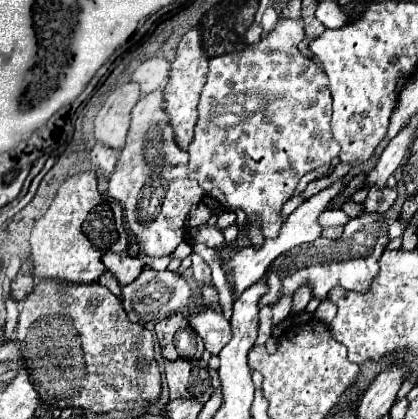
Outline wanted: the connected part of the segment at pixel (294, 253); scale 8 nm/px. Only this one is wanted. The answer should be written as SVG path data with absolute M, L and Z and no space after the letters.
M361 214L345 226L341 238L319 238L311 244L303 244L285 252L287 256L279 256L277 266L269 270L269 292L261 298L259 306L275 304L279 300L279 294L295 292L301 284L309 284L315 298L325 298L335 286L355 290L361 294L367 292L371 288L373 278L379 272L379 258L389 244L387 228L383 222L387 222L383 214Z

